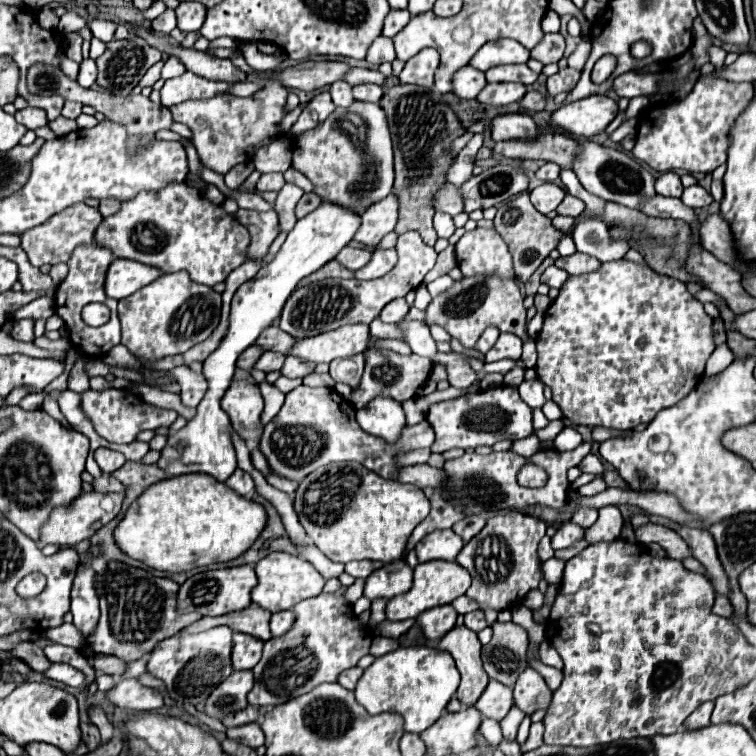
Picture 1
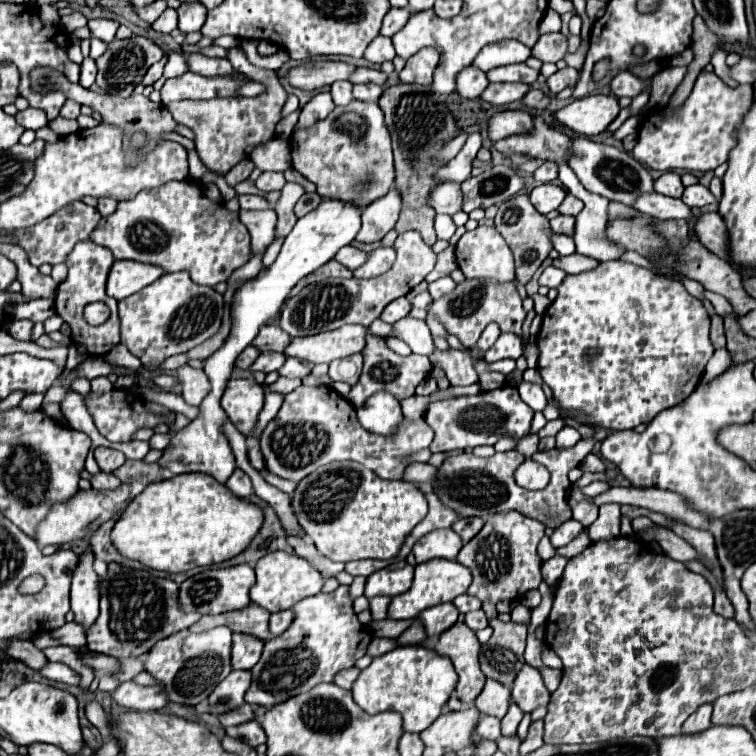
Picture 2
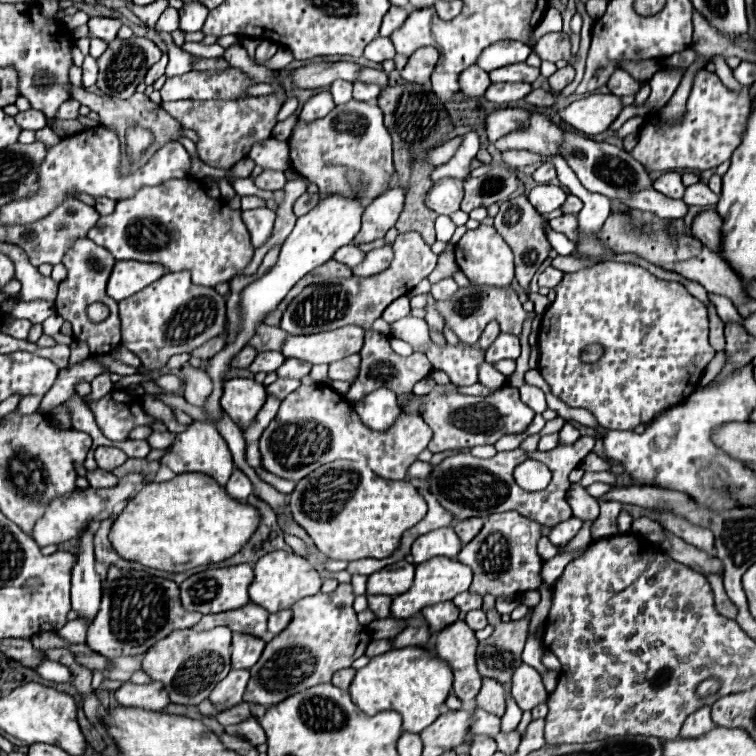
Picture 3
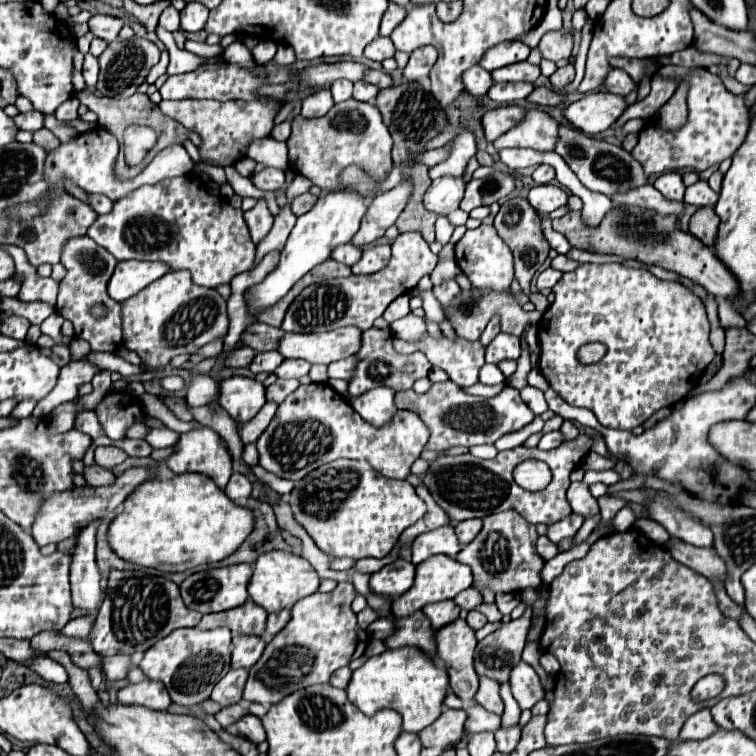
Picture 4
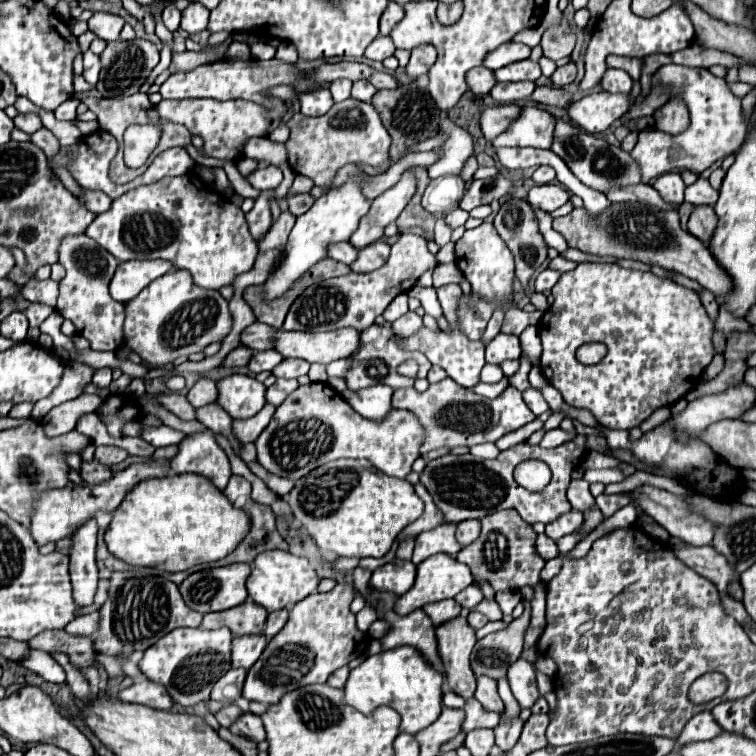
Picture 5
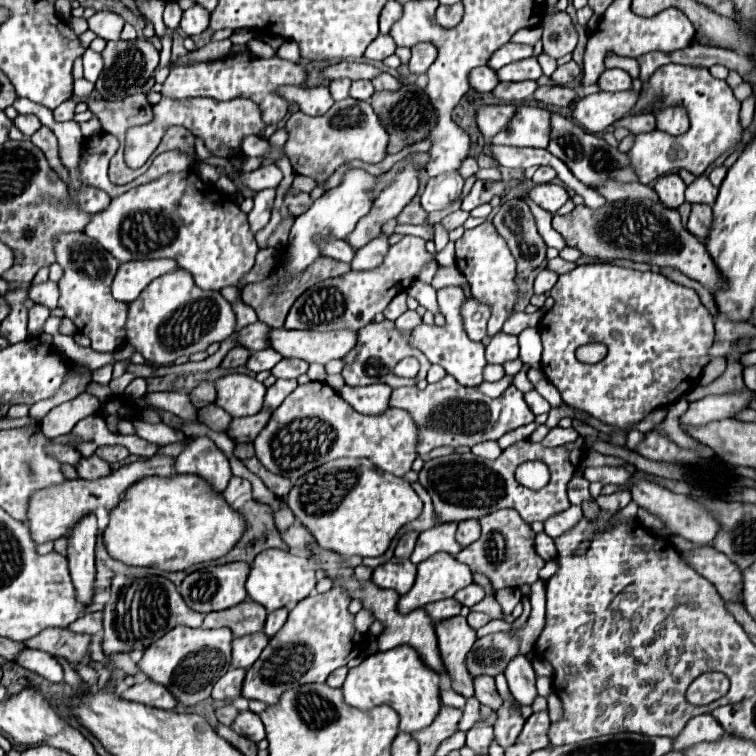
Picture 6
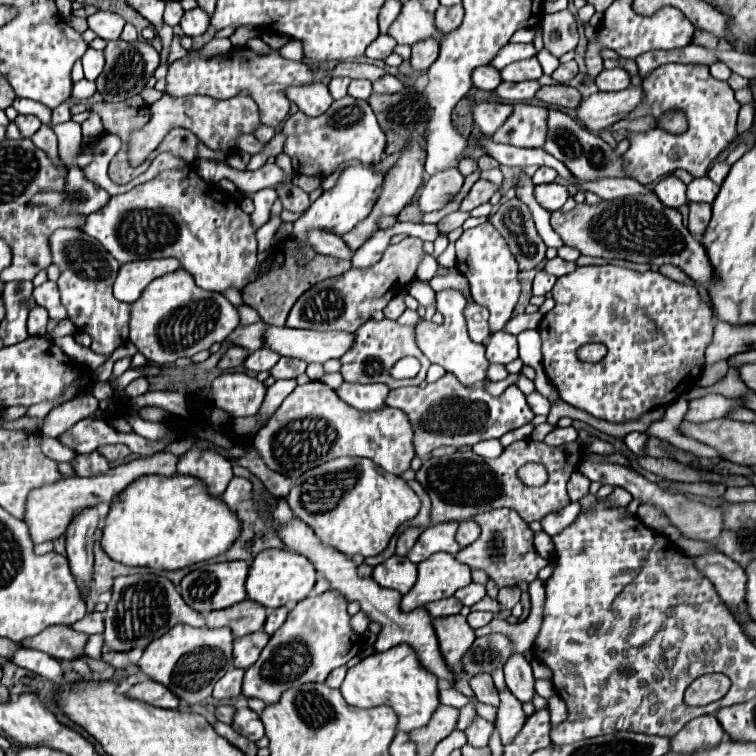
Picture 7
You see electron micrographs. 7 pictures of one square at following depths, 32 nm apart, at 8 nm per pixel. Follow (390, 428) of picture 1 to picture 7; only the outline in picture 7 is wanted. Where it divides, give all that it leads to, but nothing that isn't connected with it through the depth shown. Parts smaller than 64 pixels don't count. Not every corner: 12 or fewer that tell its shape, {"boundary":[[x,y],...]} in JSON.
{"boundary":[[348,384],[338,396],[362,412],[386,408],[384,384]]}

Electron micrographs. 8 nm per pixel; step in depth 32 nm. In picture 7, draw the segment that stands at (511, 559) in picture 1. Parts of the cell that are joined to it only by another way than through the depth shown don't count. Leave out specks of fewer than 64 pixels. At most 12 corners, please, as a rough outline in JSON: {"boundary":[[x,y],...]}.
{"boundary":[[508,508],[474,516],[482,534],[456,560],[498,588],[530,584],[548,560]]}

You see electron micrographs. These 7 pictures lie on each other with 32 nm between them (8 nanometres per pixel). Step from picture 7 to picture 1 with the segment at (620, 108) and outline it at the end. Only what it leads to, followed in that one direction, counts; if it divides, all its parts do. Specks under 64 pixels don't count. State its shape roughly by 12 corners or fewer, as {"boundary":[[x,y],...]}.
{"boundary":[[588,96],[558,108],[552,130],[574,140],[600,134],[616,116],[608,96]]}

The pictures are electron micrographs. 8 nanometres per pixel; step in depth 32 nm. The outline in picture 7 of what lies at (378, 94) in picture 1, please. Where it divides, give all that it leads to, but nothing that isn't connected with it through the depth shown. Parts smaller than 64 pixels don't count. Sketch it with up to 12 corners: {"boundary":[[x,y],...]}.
{"boundary":[[352,80],[348,96],[368,100],[372,94],[370,80]]}

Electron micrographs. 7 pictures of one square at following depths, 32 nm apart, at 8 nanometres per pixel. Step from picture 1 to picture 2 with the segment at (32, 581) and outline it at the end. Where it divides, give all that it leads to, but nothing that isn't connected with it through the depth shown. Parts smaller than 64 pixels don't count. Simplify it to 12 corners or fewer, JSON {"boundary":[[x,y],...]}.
{"boundary":[[28,576],[18,586],[20,594],[36,594],[44,588],[42,576]]}

